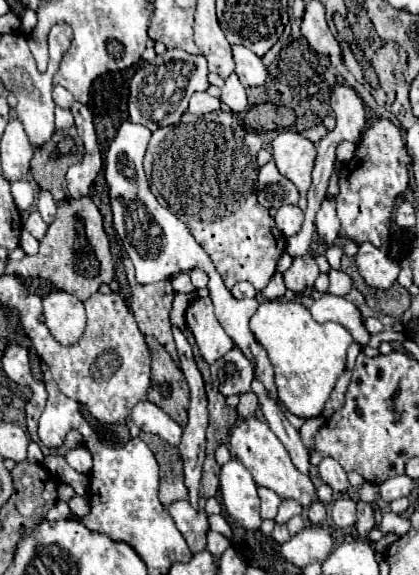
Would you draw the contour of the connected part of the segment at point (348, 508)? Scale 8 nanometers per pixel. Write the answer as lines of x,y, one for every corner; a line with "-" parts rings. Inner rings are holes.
339,497
331,509
333,521
341,529
351,529
357,523
357,503
351,497

